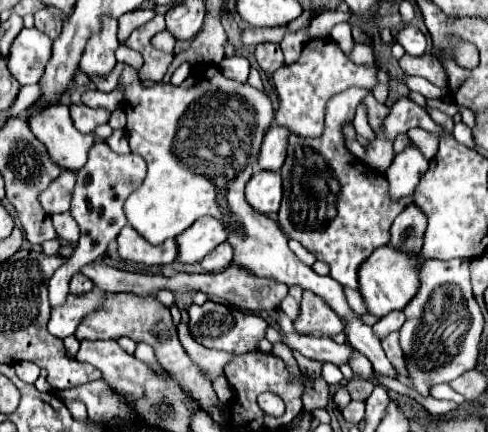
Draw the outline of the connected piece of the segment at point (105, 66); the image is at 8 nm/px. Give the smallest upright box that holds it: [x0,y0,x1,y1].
[79,17,119,77]

